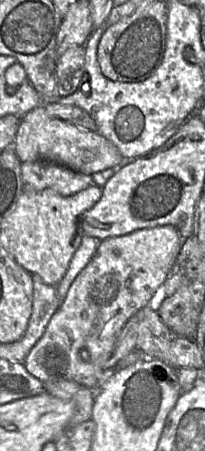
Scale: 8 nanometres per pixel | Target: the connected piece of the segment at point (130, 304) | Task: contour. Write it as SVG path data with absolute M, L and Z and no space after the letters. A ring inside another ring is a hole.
M172 225L139 229L102 240L89 263L73 281L44 334L25 359L24 365L28 372L42 383L67 379L92 390L99 390L105 376L103 366L123 327L136 312L155 303L164 282L176 270L182 242L183 239Z

